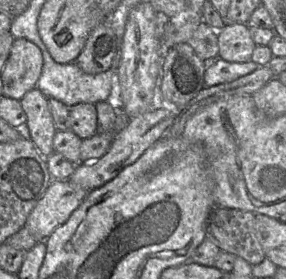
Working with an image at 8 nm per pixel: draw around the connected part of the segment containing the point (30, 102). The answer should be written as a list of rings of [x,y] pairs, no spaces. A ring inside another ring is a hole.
[[[36,87],[28,91],[20,102],[27,116],[23,132],[47,158],[54,152],[53,138],[57,132],[48,97]]]

